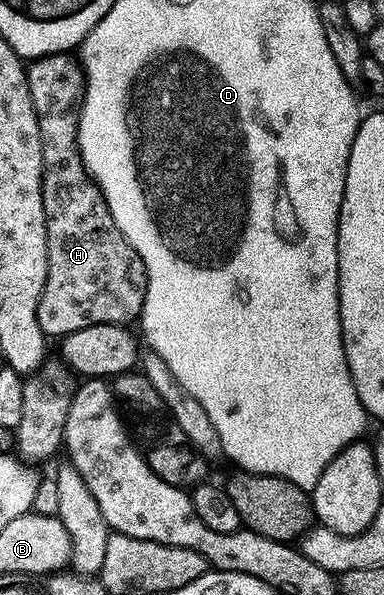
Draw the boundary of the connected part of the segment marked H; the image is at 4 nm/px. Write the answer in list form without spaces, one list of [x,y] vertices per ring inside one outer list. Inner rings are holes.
[[[69,53],[49,54],[35,58],[26,66],[26,79],[32,96],[34,111],[42,137],[42,199],[46,213],[46,243],[48,244],[48,272],[44,292],[38,305],[40,328],[50,340],[61,340],[67,334],[92,328],[96,324],[130,324],[137,319],[146,299],[146,269],[144,260],[128,244],[116,228],[101,187],[90,177],[78,151],[78,116],[82,97],[86,94],[86,75],[81,61]]]

